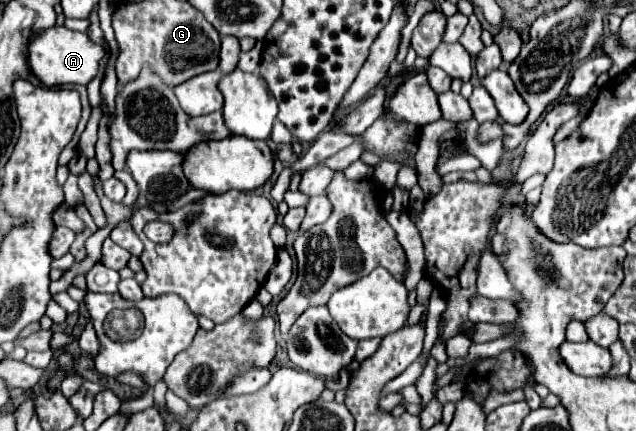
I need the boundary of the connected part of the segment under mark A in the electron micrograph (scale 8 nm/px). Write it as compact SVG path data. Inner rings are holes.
M50 27L46 33L38 33L34 45L30 45L30 69L48 87L56 85L88 85L98 75L104 49L94 43L86 33L70 31L66 27Z

